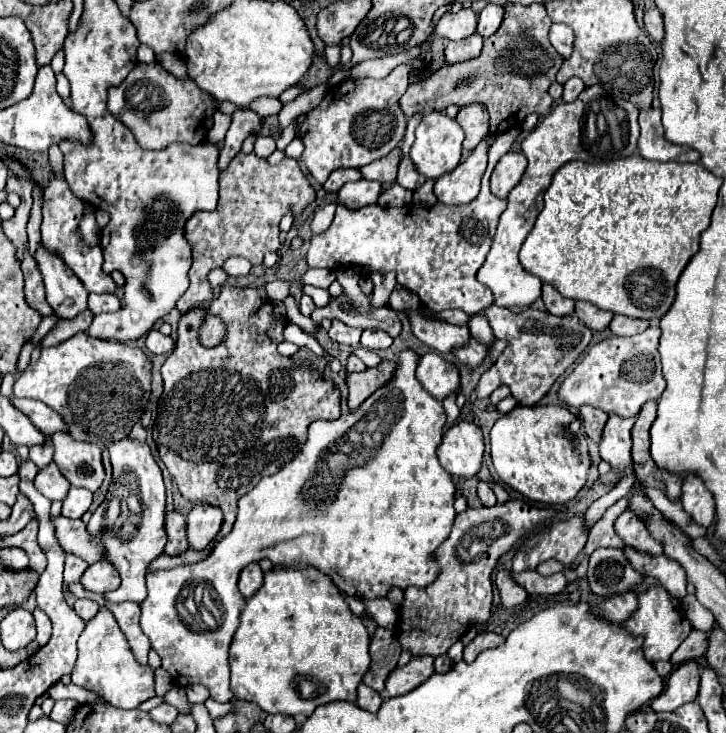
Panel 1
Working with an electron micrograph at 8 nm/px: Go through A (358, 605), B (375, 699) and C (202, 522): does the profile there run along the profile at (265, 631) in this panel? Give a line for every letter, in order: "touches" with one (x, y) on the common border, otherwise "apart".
A: touches (351, 610)
B: touches (356, 691)
C: apart

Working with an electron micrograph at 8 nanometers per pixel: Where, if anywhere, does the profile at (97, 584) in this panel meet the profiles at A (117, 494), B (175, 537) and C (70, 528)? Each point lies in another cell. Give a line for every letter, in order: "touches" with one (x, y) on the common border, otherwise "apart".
A: touches (119, 576)
B: apart
C: touches (97, 562)

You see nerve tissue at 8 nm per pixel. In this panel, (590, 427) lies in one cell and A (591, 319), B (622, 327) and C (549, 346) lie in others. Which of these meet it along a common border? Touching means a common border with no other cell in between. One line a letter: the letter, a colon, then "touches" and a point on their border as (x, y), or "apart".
A: apart
B: apart
C: apart

